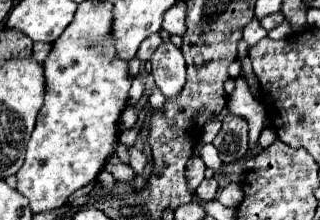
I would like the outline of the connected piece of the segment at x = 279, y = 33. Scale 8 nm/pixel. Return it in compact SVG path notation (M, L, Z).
M284 19L276 29L268 31L268 37L270 37L270 39L286 39L290 33L292 33L292 25L290 25L288 19Z

